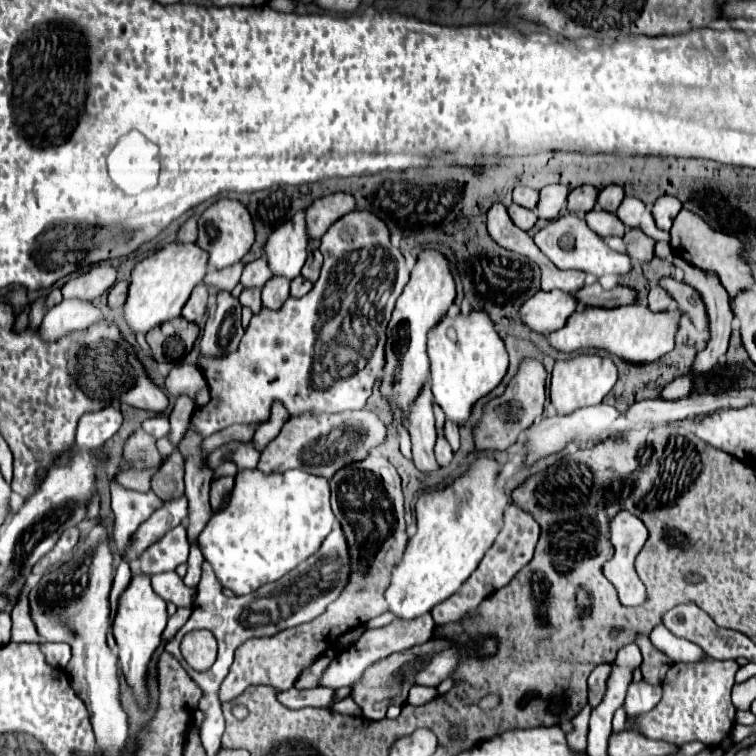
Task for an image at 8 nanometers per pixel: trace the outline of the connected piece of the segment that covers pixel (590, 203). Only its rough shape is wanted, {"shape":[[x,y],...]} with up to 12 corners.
{"shape":[[580,186],[568,194],[568,210],[590,212],[598,190]]}

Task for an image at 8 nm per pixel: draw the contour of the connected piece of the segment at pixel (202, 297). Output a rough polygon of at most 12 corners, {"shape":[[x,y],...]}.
{"shape":[[198,284],[184,304],[182,316],[198,322],[206,314],[208,286]]}

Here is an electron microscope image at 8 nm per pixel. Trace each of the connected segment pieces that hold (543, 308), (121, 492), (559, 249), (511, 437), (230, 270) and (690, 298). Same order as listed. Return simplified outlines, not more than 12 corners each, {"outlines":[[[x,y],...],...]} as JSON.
{"outlines":[[[562,290],[536,292],[522,306],[534,332],[560,330],[580,302]],[[110,482],[114,544],[122,554],[130,534],[164,502]],[[572,212],[534,242],[560,270],[600,278],[626,274],[628,254],[612,250]],[[524,358],[472,428],[478,450],[506,450],[542,414],[546,368]],[[242,262],[208,272],[204,282],[218,290],[234,290]],[[676,282],[670,292],[694,326],[708,332],[706,306],[692,286]]]}

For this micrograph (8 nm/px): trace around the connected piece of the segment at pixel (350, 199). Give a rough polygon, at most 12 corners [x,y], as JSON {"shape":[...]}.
{"shape":[[336,192],[306,210],[310,238],[356,208],[356,198]]}

